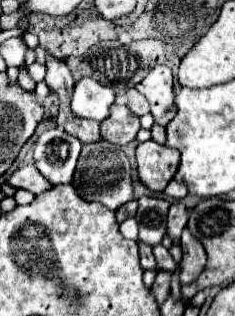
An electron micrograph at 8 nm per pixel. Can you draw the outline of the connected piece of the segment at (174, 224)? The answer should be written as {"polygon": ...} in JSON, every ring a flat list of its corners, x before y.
{"polygon":[[175,201,175,203,171,205,169,217,167,217,167,231,169,231,169,237,177,239,177,237,181,235,181,231,185,229,187,219,189,219,187,207,185,207,181,201]]}

